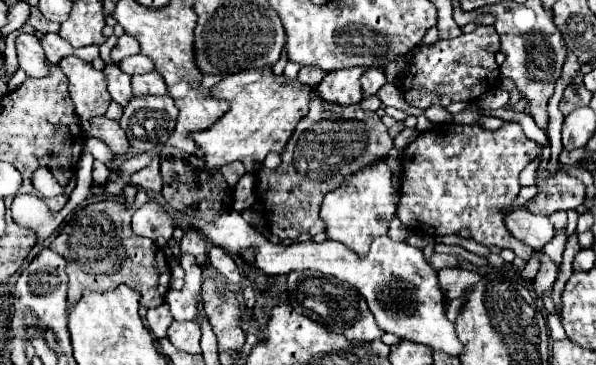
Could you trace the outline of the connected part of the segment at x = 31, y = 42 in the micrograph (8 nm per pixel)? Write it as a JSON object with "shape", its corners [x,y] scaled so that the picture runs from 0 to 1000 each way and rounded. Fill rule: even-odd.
{"shape":[[[47,90],[30,96],[27,134],[30,134],[30,178],[47,211],[81,205],[81,162],[57,96],[47,96]]]}

